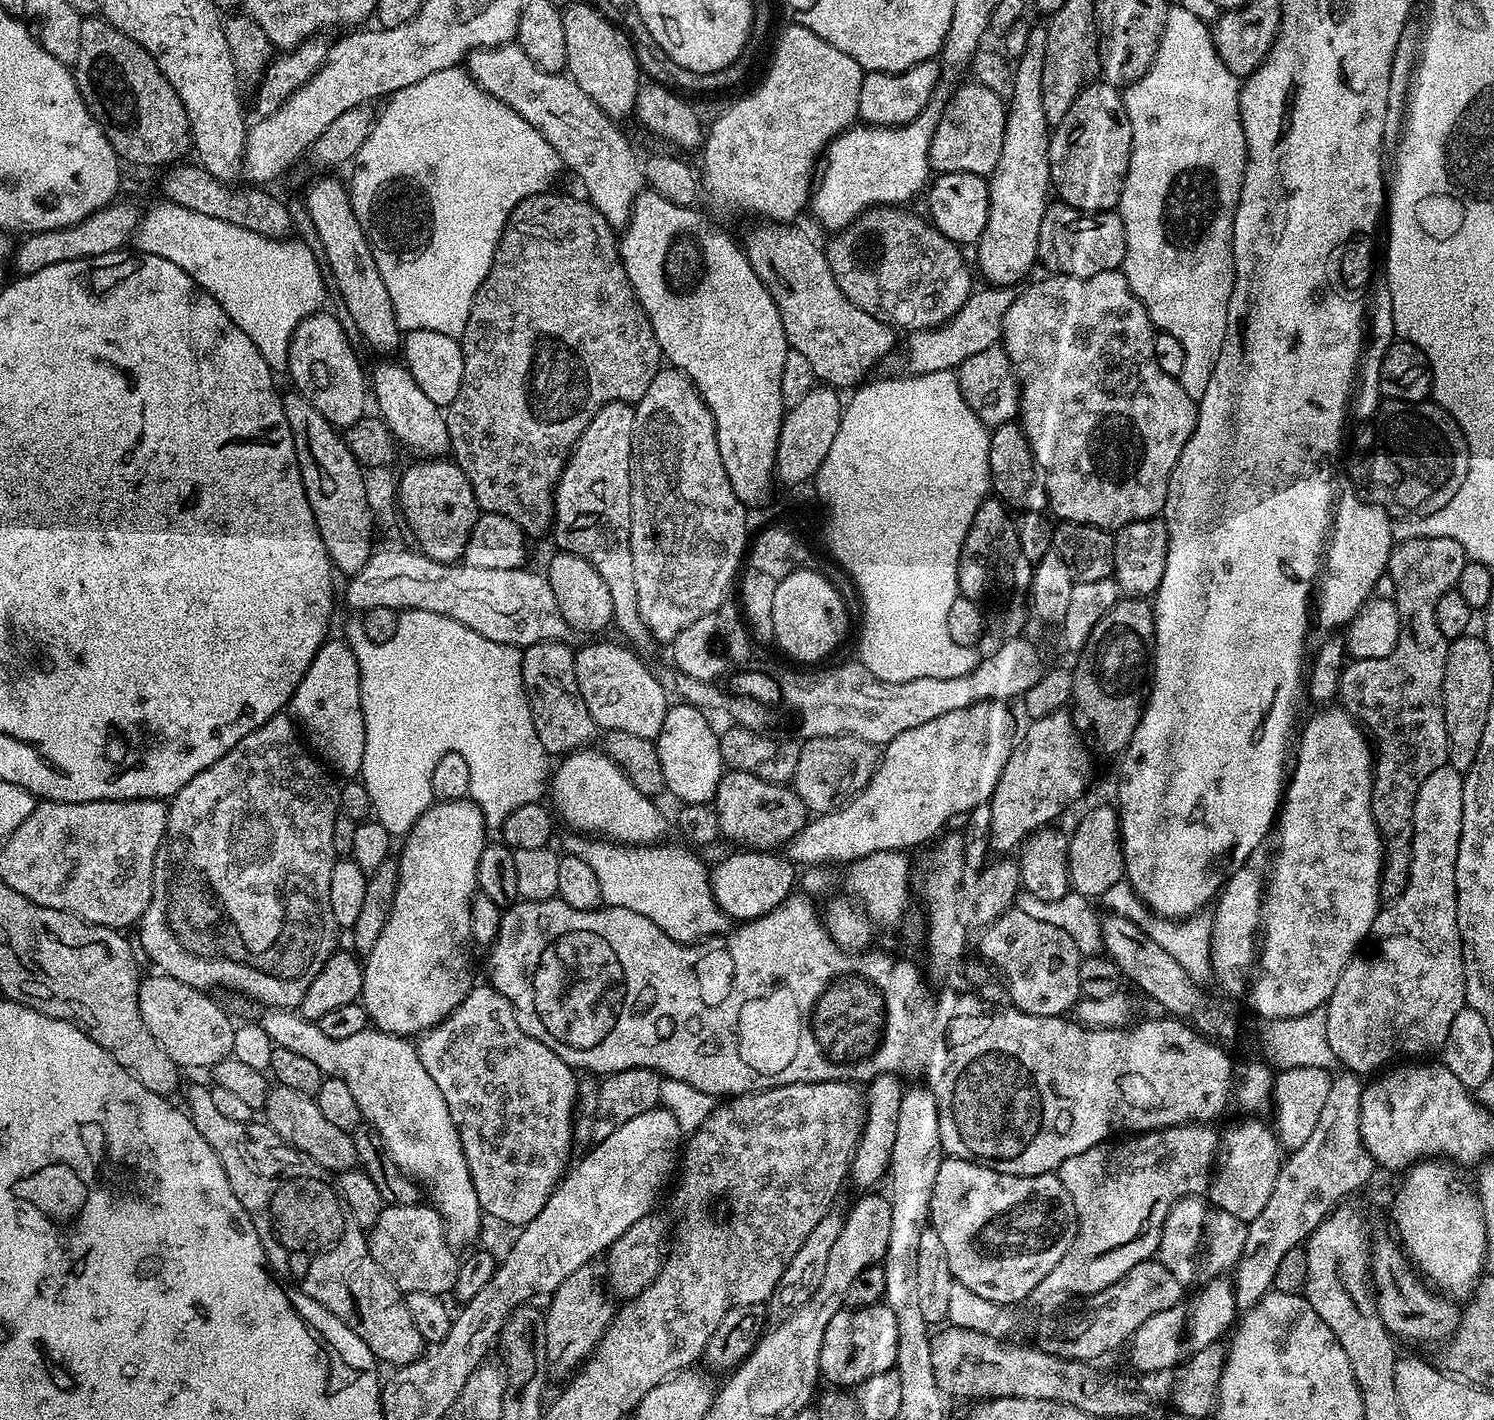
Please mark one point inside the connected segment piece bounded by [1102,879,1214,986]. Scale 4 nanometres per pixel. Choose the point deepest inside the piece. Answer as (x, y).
(1189, 941)

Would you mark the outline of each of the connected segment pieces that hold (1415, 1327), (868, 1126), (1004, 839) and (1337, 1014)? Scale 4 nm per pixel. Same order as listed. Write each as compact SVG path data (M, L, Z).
M1380 1236L1377 1240L1375 1237L1370 1244L1370 1283L1375 1292L1376 1313L1397 1341L1437 1345L1447 1341L1460 1324L1461 1305L1433 1291L1425 1277L1418 1274L1413 1262L1404 1255L1404 1249L1389 1236Z
M883 1072L878 1078L867 1081L864 1098L864 1125L852 1155L850 1180L857 1184L860 1190L872 1190L876 1183L887 1177L888 1164L892 1160L894 1138L898 1134L898 1106L902 1106L902 1098L906 1091L899 1075Z
M1071 711L1046 714L1029 725L1013 747L990 801L990 848L996 854L1019 849L1037 829L1051 825L1068 800L1078 799L1092 780L1093 753Z
M1385 905L1376 913L1375 922L1373 922L1369 932L1369 946L1370 954L1363 954L1362 952L1353 956L1351 962L1344 968L1342 977L1338 978L1338 983L1326 1003L1326 1011L1324 1012L1326 1038L1330 1042L1330 1048L1334 1050L1337 1061L1341 1065L1344 1064L1342 1066L1345 1069L1359 1076L1370 1076L1381 1071L1392 1062L1390 1060L1397 1054L1424 1054L1434 1049L1437 1051L1449 1036L1449 1026L1453 1024L1454 1018L1466 1004L1465 972L1460 972L1460 980L1456 980L1456 972L1452 972L1452 968L1448 968L1448 964L1444 964L1444 960L1440 960L1440 956L1428 956L1428 952L1424 952L1424 940L1416 940L1416 928L1412 928L1412 924L1404 924L1404 912L1396 912L1395 906Z

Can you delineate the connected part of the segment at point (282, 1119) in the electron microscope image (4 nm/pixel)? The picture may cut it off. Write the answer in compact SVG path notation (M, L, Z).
M273 1087L268 1093L262 1109L262 1115L268 1119L277 1141L283 1142L289 1148L297 1148L303 1156L308 1156L316 1164L320 1164L332 1174L339 1174L357 1167L354 1142L349 1133L338 1130L318 1110L315 1099L298 1090Z

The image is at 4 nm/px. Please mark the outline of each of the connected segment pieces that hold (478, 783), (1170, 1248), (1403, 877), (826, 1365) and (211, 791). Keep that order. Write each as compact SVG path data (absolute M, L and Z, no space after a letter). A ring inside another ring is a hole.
M410 610L399 613L398 630L394 630L394 638L390 638L390 642L381 644L370 642L370 638L366 638L363 623L359 619L350 621L345 626L342 636L352 648L360 671L360 701L366 726L366 754L362 754L359 779L370 794L374 818L382 826L386 826L386 830L393 838L407 836L414 822L434 803L430 774L434 774L434 766L438 766L438 758L442 758L448 752L462 754L462 758L466 758L466 766L470 766L470 786L474 790L476 805L480 807L484 815L485 829L500 829L506 822L506 818L510 818L510 814L514 814L514 810L518 810L518 806L537 803L543 792L545 795L546 781L550 776L550 768L547 768L549 757L538 738L538 730L534 730L534 718L522 682L522 652L519 647L503 645L502 642L492 642L487 638L482 638L481 634L476 634L474 630L470 630L469 626L464 626L461 622L454 622L454 618L434 614L430 610Z
M1182 1196L1170 1214L1166 1214L1158 1259L1180 1284L1203 1286L1235 1269L1246 1246L1247 1233L1248 1224L1234 1218L1234 1214L1224 1212L1199 1196Z
M1410 538L1399 541L1388 559L1387 575L1392 576L1396 587L1394 599L1401 616L1401 634L1392 653L1384 658L1353 659L1338 672L1338 700L1343 708L1356 719L1374 741L1374 771L1372 774L1372 813L1374 822L1384 841L1384 869L1380 872L1381 901L1397 900L1406 890L1410 878L1412 857L1412 823L1414 802L1418 790L1434 770L1448 764L1448 735L1444 717L1444 675L1449 640L1438 630L1438 602L1447 592L1455 589L1462 574L1466 557L1462 546L1454 538Z
M881 1302L868 1308L842 1310L830 1318L826 1334L822 1334L820 1375L832 1386L855 1386L874 1374L891 1372L898 1358L898 1322L894 1310Z
M281 714L270 718L258 730L246 734L238 746L234 746L225 756L218 758L214 766L202 770L182 790L171 797L168 804L168 821L158 854L154 858L152 871L152 893L149 905L138 922L140 944L144 952L157 964L159 971L173 976L178 982L192 988L213 990L212 988L233 988L244 996L264 1004L265 1009L299 1009L302 994L310 990L310 982L318 978L324 963L337 951L338 929L334 914L330 914L330 870L337 862L334 850L334 822L338 815L338 788L332 785L333 777L329 769L305 745L300 745L297 725L291 715Z

